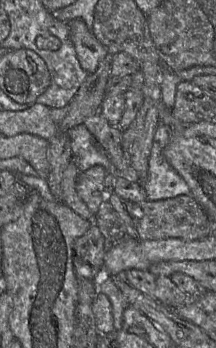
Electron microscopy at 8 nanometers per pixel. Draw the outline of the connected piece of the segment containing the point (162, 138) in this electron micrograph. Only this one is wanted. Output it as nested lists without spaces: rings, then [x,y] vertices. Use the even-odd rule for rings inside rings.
[[[159,123],[149,158],[148,174],[142,187],[150,201],[172,199],[180,195],[191,195],[185,180],[167,162],[163,151],[169,141],[166,126]]]

